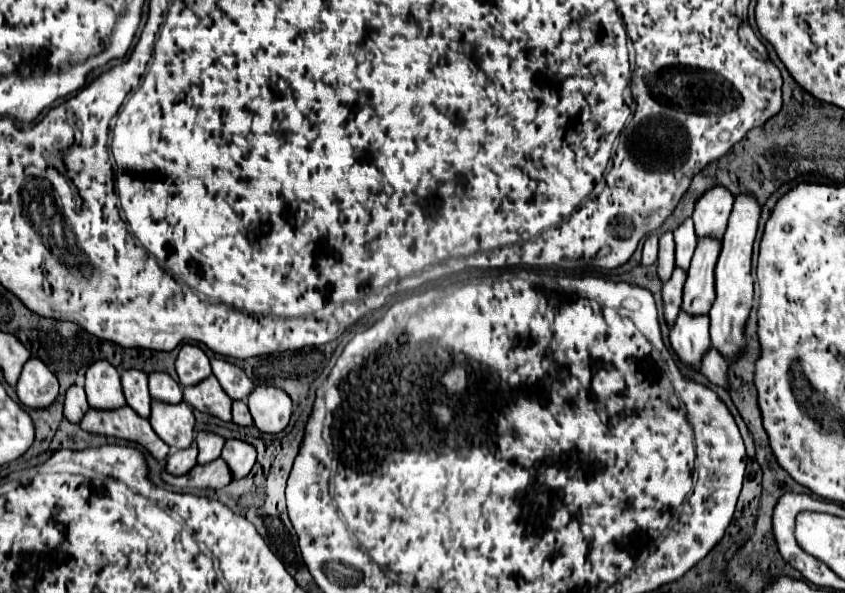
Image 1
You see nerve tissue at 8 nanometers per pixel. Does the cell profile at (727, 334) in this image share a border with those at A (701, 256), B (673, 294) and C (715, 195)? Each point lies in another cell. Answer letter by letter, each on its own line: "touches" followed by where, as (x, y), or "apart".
A: touches (713, 276)
B: apart
C: touches (728, 217)

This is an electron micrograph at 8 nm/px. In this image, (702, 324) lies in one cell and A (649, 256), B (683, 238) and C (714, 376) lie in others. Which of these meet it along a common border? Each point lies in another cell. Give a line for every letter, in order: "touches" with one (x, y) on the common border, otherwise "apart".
A: apart
B: apart
C: touches (703, 355)

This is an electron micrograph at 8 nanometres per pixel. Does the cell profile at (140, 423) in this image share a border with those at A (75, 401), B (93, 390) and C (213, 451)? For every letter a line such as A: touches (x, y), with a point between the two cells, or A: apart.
A: touches (83, 414)
B: touches (106, 408)
C: apart

